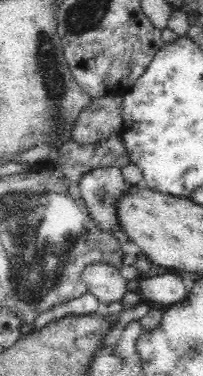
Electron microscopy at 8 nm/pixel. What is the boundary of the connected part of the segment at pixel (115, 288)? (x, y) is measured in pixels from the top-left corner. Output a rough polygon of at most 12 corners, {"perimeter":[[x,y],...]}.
{"perimeter":[[109,263],[86,264],[81,278],[102,306],[121,300],[126,279]]}

